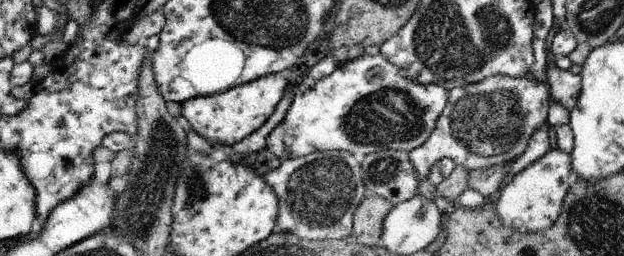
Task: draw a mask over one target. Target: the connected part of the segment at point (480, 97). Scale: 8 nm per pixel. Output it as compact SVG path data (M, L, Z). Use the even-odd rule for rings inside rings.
M549 52L546 55L545 73L546 79L541 75L524 75L522 78L514 78L505 74L497 74L482 79L480 82L470 83L467 86L457 86L448 91L448 105L444 113L440 115L436 123L436 129L431 137L423 145L408 154L411 156L412 166L416 170L419 181L428 177L433 165L440 159L451 158L457 166L471 170L487 170L494 166L511 163L518 158L526 147L529 147L531 136L547 123L549 128L549 115L553 115L553 107L557 103L570 112L575 109L581 93L583 93L583 80L579 74L573 74L569 70L562 70L557 64L556 55Z

